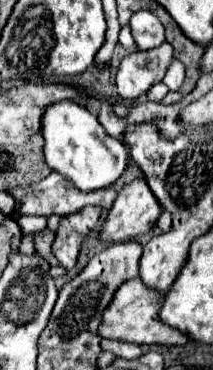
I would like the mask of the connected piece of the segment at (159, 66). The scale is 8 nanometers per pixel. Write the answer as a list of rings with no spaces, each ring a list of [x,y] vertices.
[[[162,46],[146,52],[128,54],[116,74],[116,92],[122,98],[140,98],[156,82],[162,82],[166,68],[172,62],[172,46]]]

